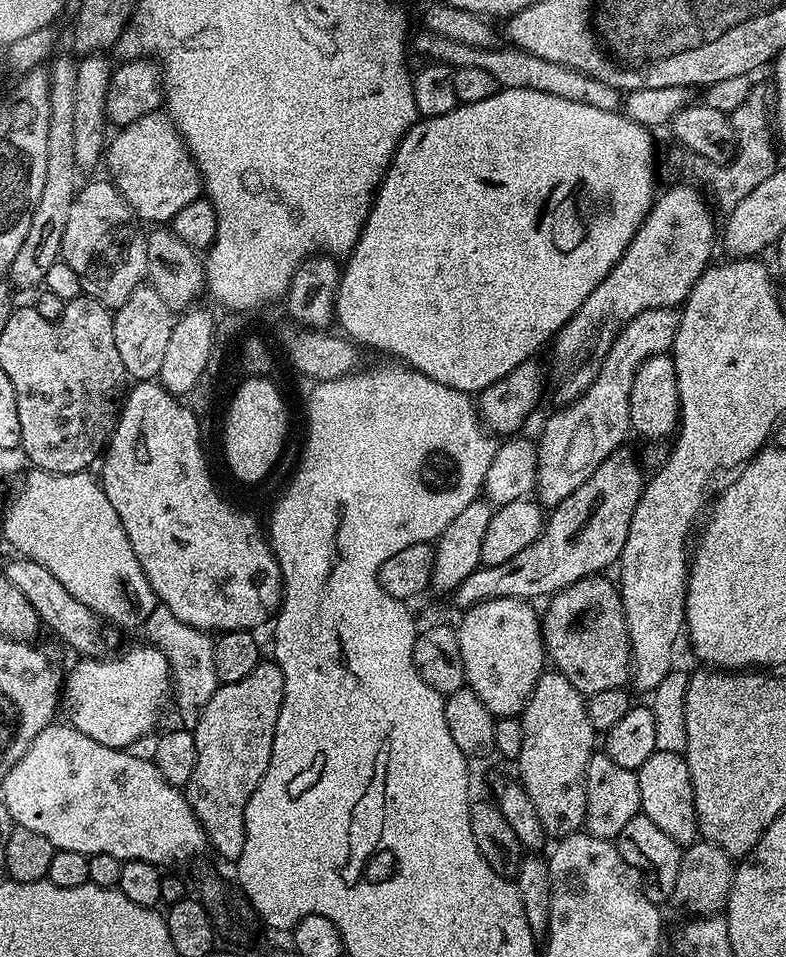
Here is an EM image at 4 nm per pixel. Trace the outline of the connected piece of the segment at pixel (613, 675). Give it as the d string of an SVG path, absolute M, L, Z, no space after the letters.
M582 577L551 597L548 609L542 612L544 650L551 667L585 694L623 688L630 680L630 649L620 589L606 577Z

